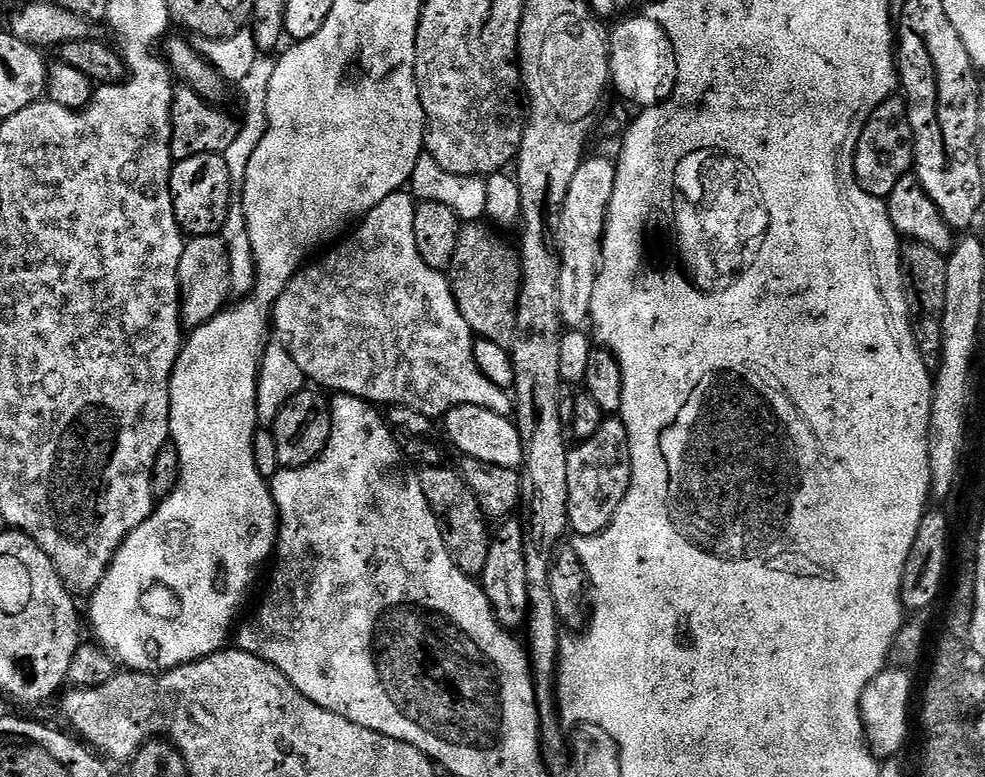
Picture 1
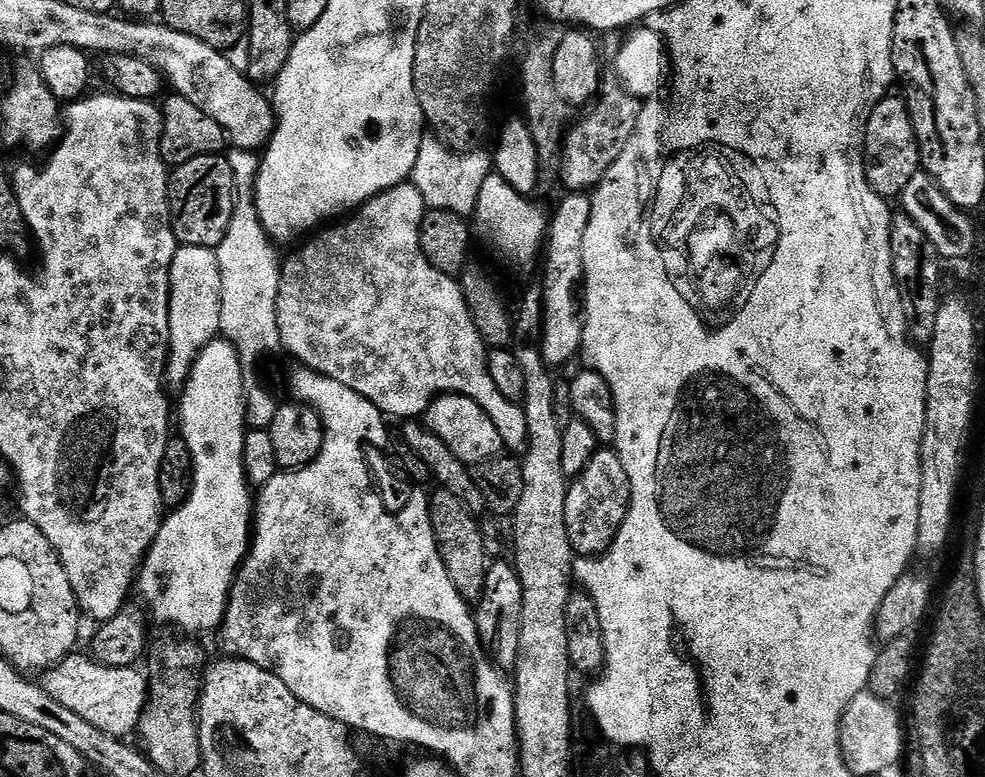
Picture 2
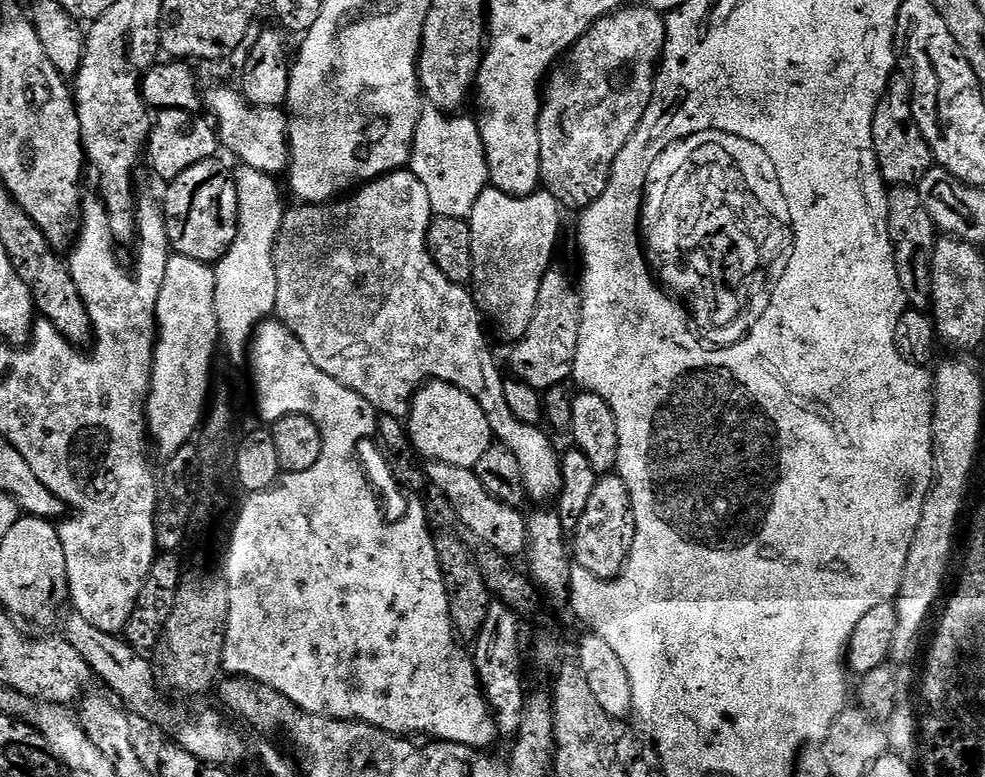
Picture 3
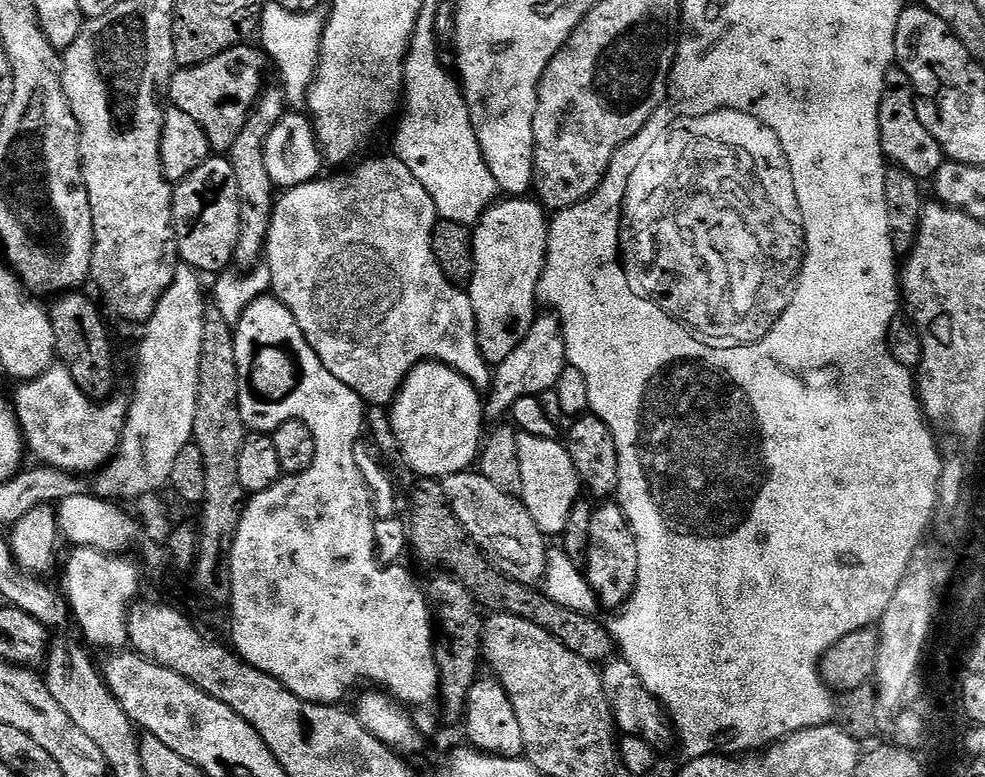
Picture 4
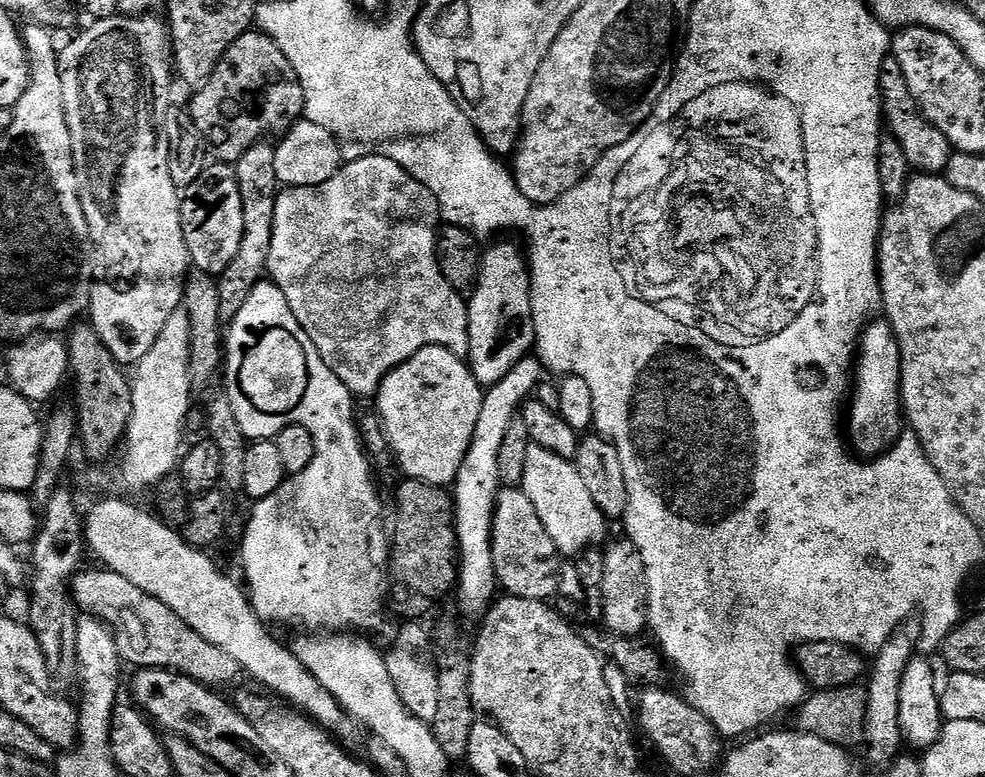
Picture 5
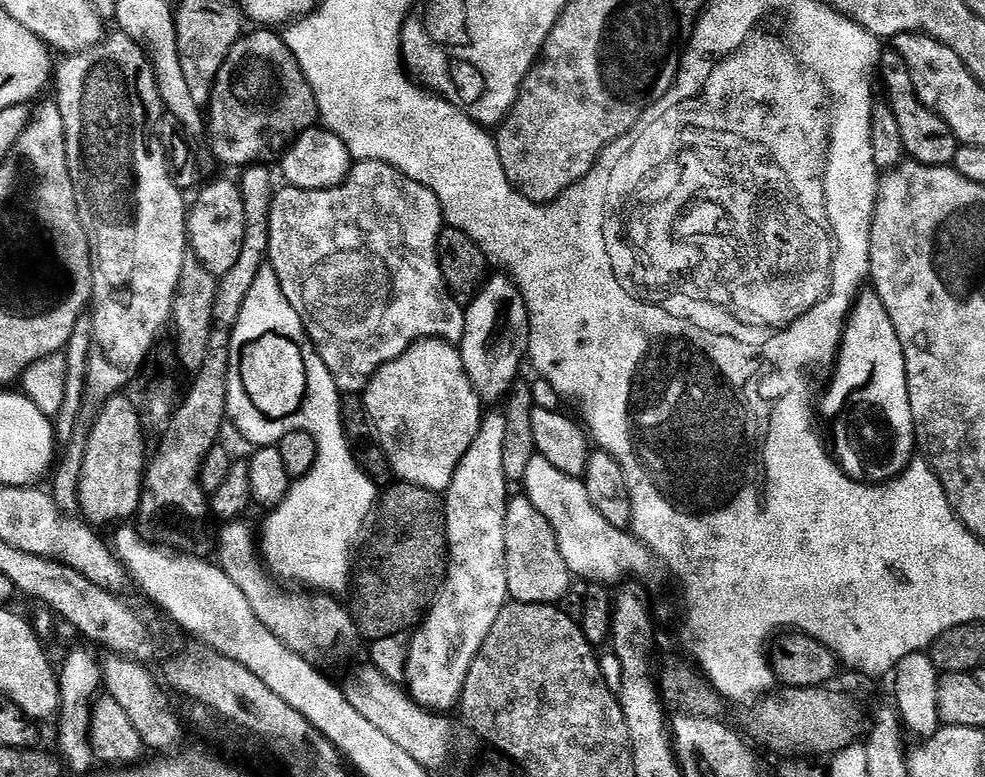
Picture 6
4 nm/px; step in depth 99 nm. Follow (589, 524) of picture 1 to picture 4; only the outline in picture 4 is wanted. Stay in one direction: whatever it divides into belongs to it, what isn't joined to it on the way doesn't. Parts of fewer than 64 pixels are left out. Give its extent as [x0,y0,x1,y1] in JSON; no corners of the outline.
[586,502,638,610]

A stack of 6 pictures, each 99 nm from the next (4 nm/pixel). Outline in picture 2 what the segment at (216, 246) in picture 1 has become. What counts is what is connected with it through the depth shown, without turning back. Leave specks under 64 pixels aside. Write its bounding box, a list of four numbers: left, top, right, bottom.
[166,246,222,390]

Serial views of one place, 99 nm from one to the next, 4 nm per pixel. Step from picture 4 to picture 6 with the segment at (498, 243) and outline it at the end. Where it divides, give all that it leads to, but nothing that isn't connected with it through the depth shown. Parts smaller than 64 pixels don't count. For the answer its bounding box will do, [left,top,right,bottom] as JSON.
[458,274,528,406]

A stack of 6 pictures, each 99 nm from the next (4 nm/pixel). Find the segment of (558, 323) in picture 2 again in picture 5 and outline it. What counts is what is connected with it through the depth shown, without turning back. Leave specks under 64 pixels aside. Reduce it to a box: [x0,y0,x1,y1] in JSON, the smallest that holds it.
[450,354,546,617]

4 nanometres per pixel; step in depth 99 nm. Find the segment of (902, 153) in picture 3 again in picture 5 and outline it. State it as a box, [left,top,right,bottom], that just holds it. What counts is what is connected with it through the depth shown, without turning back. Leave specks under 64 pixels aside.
[880,58,953,174]

